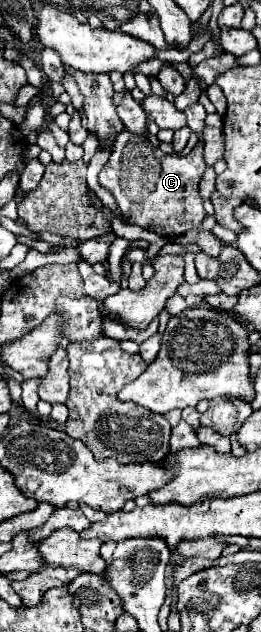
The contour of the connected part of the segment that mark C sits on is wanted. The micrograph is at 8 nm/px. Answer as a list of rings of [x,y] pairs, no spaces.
[[[123,130],[113,142],[109,162],[99,172],[99,184],[115,196],[119,210],[131,224],[139,224],[141,228],[165,238],[177,238],[187,230],[197,228],[205,218],[203,200],[197,192],[205,168],[203,138],[197,140],[189,154],[179,156],[163,154],[147,138]]]

